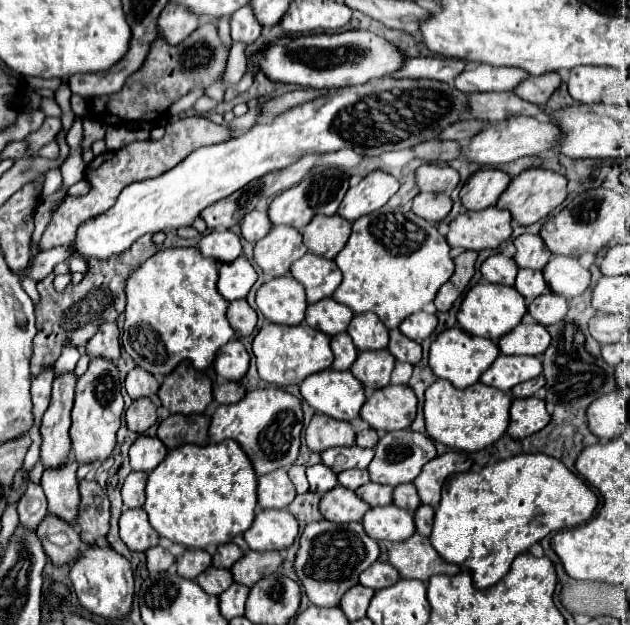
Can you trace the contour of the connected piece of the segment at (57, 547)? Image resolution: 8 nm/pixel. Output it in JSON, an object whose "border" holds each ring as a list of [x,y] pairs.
{"border":[[[47,514],[39,524],[37,538],[53,566],[73,564],[81,554],[77,528],[67,526],[67,522],[59,522],[59,518],[51,518],[51,514]]]}

